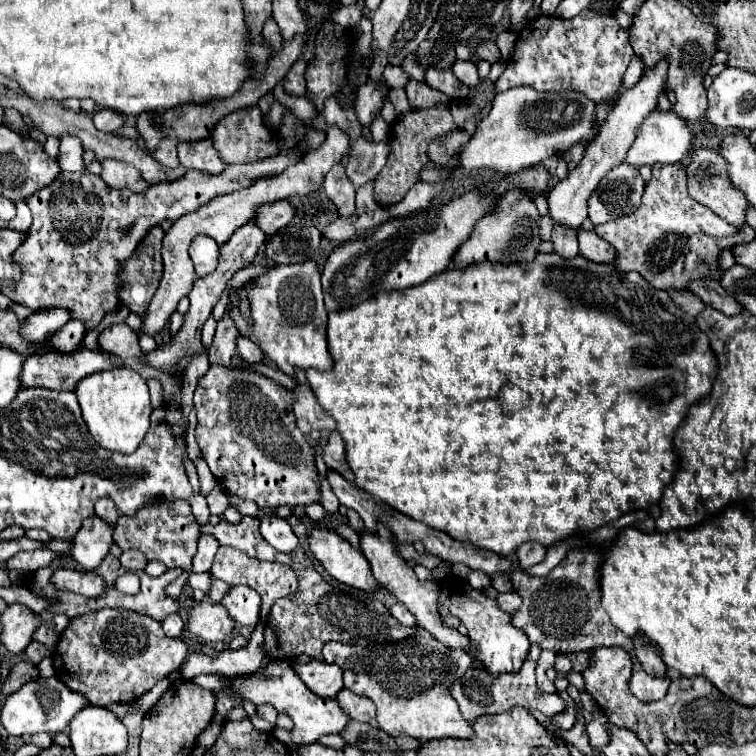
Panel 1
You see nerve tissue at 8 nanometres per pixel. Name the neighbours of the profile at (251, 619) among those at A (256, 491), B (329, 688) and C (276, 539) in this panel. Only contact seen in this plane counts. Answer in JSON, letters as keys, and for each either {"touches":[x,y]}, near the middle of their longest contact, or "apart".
{"A":"apart","B":"apart","C":"apart"}

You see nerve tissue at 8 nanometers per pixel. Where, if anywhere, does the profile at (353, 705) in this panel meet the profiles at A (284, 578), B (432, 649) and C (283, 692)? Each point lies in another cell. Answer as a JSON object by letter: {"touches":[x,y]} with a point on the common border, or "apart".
{"A":"apart","B":{"touches":[365,696]},"C":{"touches":[342,708]}}

